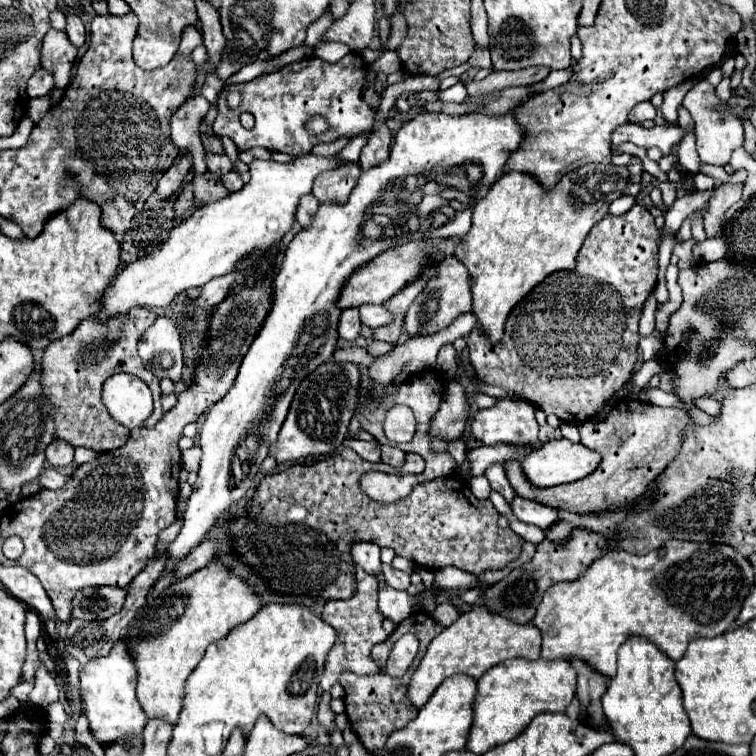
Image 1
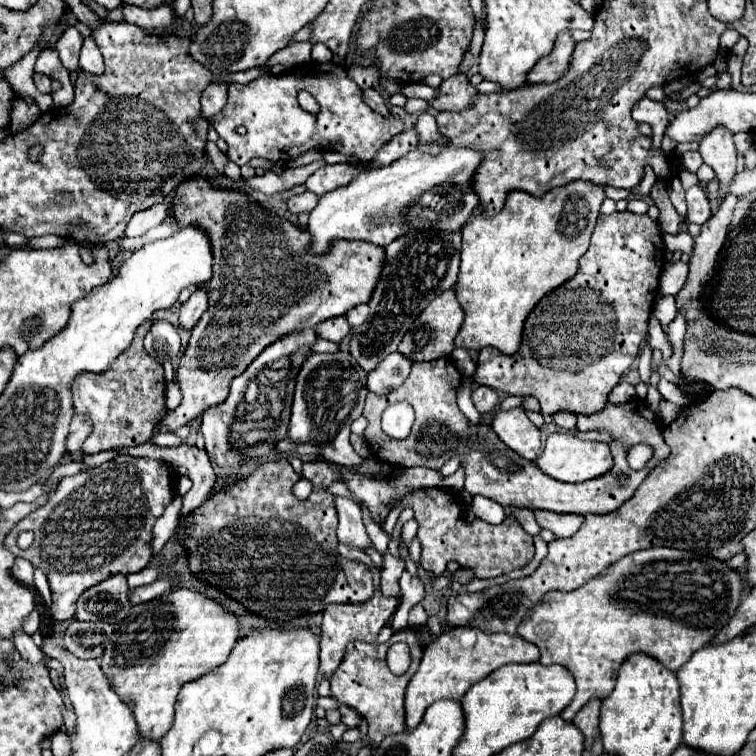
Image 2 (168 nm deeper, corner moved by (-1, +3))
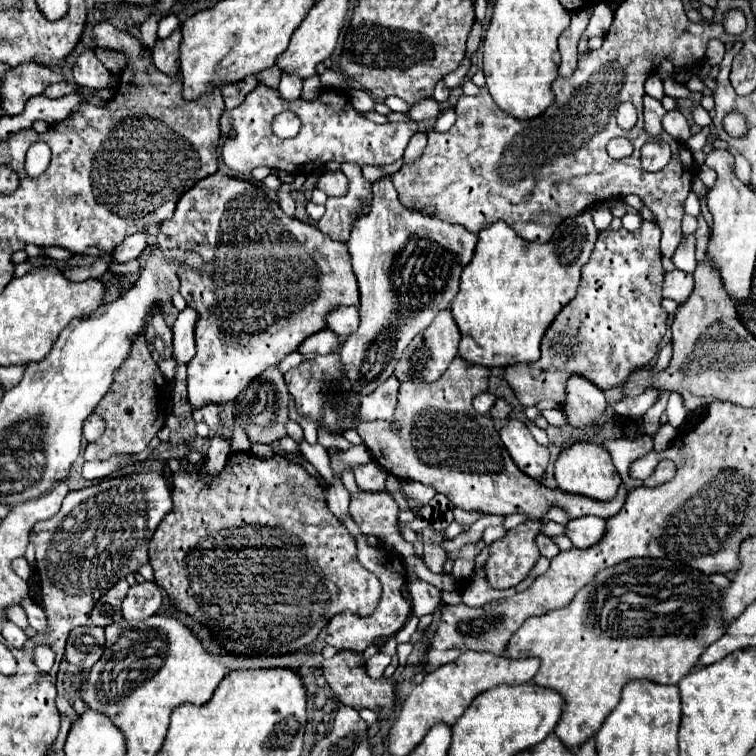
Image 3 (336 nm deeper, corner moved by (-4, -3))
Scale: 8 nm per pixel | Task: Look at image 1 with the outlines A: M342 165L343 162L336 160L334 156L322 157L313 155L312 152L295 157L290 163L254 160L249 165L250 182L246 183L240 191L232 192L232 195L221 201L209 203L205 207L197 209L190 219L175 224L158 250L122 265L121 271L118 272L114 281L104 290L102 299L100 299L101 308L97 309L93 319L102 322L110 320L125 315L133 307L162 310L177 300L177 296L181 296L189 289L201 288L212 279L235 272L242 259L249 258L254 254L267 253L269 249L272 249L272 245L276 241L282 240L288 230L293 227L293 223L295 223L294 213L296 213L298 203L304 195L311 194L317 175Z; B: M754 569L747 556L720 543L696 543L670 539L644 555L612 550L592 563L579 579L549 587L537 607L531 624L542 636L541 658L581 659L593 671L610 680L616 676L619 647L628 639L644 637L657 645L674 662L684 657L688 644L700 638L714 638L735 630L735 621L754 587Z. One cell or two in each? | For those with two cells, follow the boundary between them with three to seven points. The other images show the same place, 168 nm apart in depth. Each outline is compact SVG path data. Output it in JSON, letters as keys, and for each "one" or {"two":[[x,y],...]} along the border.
{"A":"one","B":"one"}

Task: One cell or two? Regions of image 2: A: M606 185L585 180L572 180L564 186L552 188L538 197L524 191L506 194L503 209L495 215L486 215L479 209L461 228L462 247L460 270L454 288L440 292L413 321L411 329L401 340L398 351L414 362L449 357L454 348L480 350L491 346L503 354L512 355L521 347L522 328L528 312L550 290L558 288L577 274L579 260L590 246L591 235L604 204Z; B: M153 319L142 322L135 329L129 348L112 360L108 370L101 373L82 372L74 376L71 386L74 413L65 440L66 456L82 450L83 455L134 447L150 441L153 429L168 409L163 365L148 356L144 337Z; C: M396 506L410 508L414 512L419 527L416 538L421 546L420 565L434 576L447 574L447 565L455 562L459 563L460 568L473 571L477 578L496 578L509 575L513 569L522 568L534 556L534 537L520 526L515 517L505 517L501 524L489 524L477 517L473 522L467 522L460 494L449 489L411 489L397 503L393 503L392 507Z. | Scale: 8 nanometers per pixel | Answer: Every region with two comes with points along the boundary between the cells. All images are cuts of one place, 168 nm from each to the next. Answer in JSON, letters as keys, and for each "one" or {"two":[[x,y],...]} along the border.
{"A":{"two":[[454,288],[456,300],[464,312],[464,319],[452,340],[454,347]]},"B":{"two":[[75,414],[84,414],[91,423],[91,430],[82,441],[81,448]]},"C":"one"}

